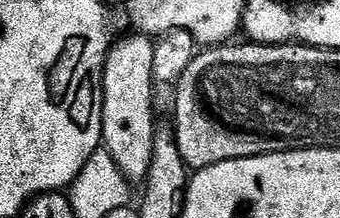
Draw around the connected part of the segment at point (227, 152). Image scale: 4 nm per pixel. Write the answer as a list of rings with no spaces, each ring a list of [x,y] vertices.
[[[188,63],[188,67],[177,77],[174,93],[174,129],[175,143],[178,144],[179,153],[185,166],[197,171],[208,165],[215,165],[228,159],[248,157],[255,152],[254,141],[250,137],[240,137],[234,133],[226,133],[218,123],[222,121],[214,109],[204,101],[196,99],[196,63]]]

